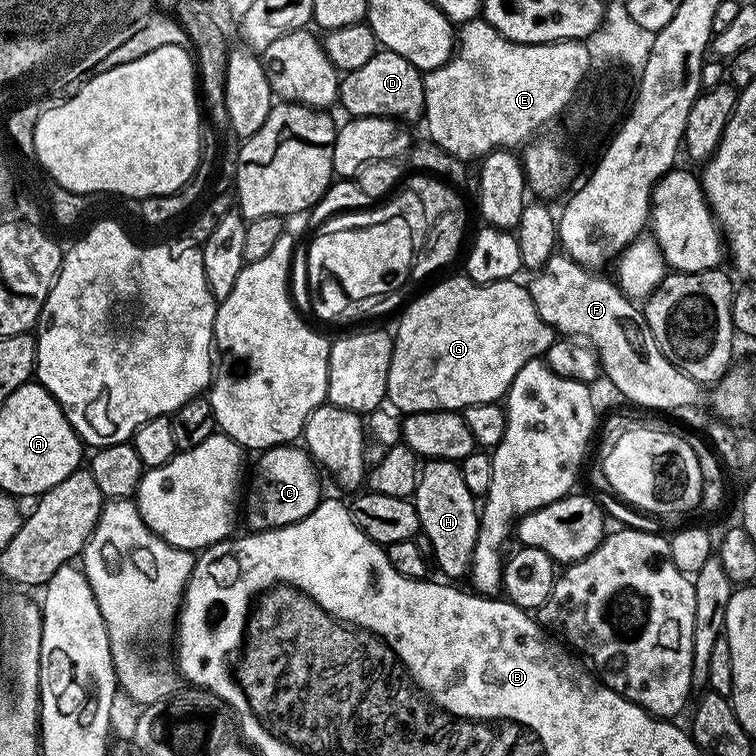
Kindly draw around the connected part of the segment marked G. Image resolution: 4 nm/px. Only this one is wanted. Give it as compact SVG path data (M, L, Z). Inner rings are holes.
M459 275L452 276L449 280L434 285L429 292L424 292L417 300L410 301L408 309L401 314L400 321L396 324L396 332L394 331L392 341L386 400L389 405L392 403L400 411L400 414L409 412L454 412L468 408L471 404L495 404L503 401L504 397L508 395L508 387L514 382L514 374L518 374L518 370L522 370L522 366L526 366L526 362L541 359L548 353L550 346L558 338L556 329L551 328L546 322L542 322L542 318L532 301L532 296L523 283L521 285L516 284L515 279L510 279L490 282L489 284L475 284L473 280L468 279L467 275Z

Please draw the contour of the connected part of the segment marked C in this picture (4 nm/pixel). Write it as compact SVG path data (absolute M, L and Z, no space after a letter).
M282 444L278 448L263 449L259 456L256 469L253 472L251 469L242 500L242 520L249 524L249 529L264 532L268 528L290 526L319 506L322 493L316 477L318 468L303 447Z

